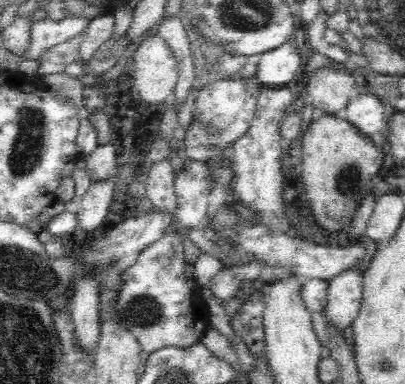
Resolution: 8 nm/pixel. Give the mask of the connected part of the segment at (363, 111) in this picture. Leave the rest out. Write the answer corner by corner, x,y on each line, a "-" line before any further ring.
354,95
347,106
336,114
336,117
349,121
356,126
360,133
366,137
385,133
387,121
383,119
384,101
376,95

